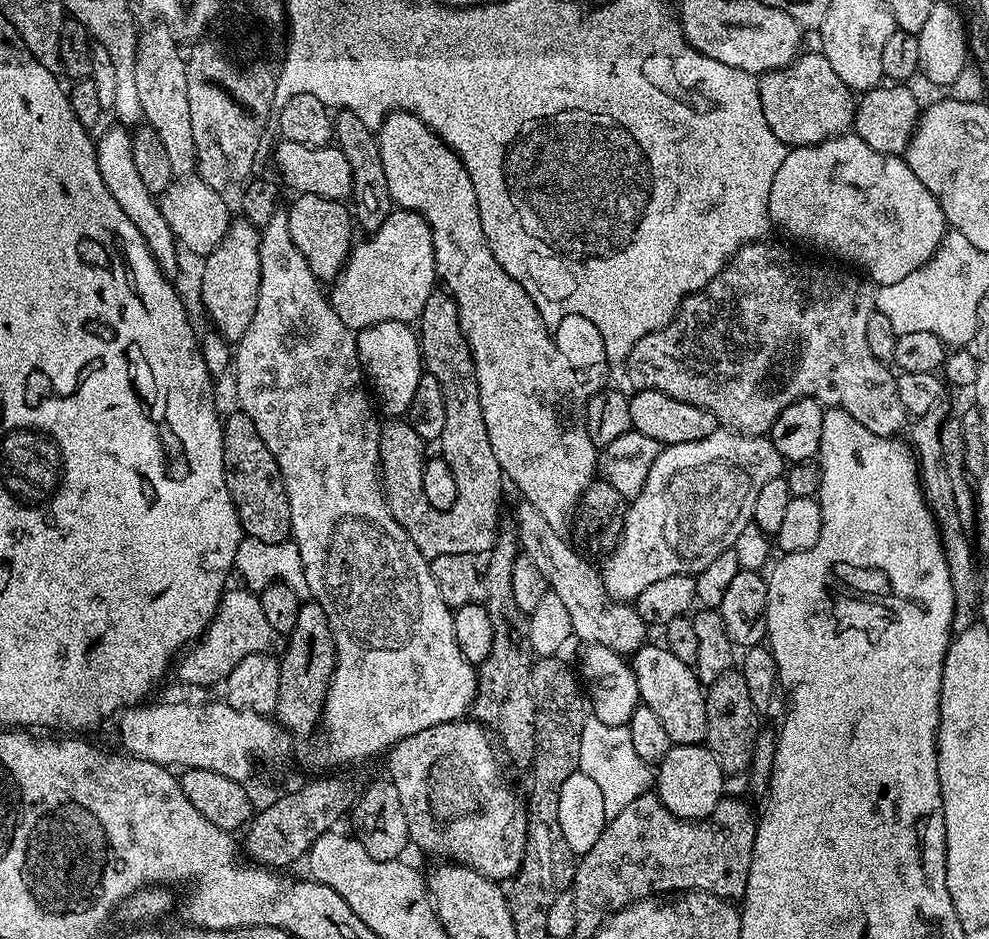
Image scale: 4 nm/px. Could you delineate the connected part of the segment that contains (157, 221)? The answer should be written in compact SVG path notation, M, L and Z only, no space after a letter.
M114 124L108 129L94 146L93 159L98 162L100 181L106 185L108 193L113 195L115 204L122 207L122 212L130 218L134 226L138 227L151 251L152 256L159 262L160 269L165 275L172 276L178 268L178 254L180 255L176 236L170 230L169 223L163 218L160 205L155 197L152 197L146 186L143 185L139 171L135 168L132 135L127 127Z

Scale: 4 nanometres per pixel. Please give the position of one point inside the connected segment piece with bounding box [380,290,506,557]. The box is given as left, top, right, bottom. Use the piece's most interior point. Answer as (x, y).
(471, 525)

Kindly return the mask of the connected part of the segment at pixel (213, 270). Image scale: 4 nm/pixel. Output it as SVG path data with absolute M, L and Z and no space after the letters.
M233 219L228 225L222 242L203 257L204 273L200 276L200 300L212 319L211 327L220 332L225 340L238 342L254 318L258 306L258 288L262 278L260 265L261 229L250 220Z

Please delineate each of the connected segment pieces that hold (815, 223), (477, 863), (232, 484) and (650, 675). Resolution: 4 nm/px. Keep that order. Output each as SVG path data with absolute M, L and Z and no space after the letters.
M854 134L835 136L832 140L821 144L785 151L782 166L778 166L778 174L774 174L774 182L770 186L768 219L775 227L777 224L782 231L789 232L794 239L805 240L806 243L813 244L814 247L821 248L822 251L829 252L840 260L849 260L850 263L857 264L861 268L859 271L876 286L899 282L902 278L906 278L906 274L914 274L914 270L918 270L930 257L936 255L946 233L946 221L939 202L934 198L934 194L930 194L930 190L926 190L926 186L922 186L922 182L918 182L918 177L914 175L914 170L910 170L907 159L870 150L870 146L866 146L866 142L862 142L862 138Z
M471 718L451 720L445 724L430 726L430 730L418 730L418 734L410 734L398 741L397 744L392 745L386 753L386 759L388 759L388 772L386 772L386 776L387 779L391 780L394 790L398 790L398 798L401 800L402 810L406 814L408 838L413 845L417 844L422 851L429 852L432 856L440 856L436 858L439 858L441 861L464 864L486 878L497 882L508 882L513 879L523 865L523 856L527 844L528 810L525 801L521 797L519 800L516 797L515 790L504 781L504 772L500 769L501 757L498 755L498 752L498 757L496 757L495 751L497 752L497 749L494 747L493 737L485 725Z
M233 410L229 416L226 416L223 425L222 462L226 474L226 490L230 490L230 498L236 507L236 513L240 519L240 531L250 539L258 539L266 543L282 543L292 535L290 498L282 482L282 470L278 470L278 462L274 462L274 454L266 450L266 442L262 442L262 434L258 434L254 422L250 422L250 418L244 412Z
M649 642L630 657L632 673L638 682L638 692L643 707L654 710L654 715L662 722L666 734L670 734L673 744L704 744L706 741L706 688L696 677L695 667L682 662L665 646Z

